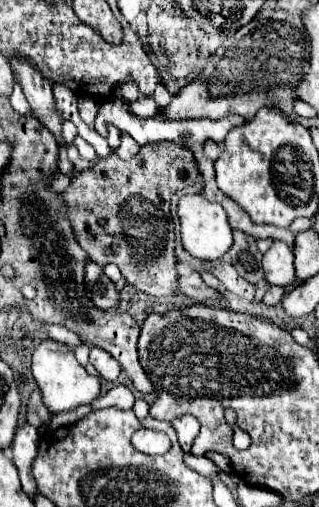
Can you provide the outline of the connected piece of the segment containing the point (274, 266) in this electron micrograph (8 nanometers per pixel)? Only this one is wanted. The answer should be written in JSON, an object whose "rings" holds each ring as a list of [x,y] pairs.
{"rings":[[[274,240],[270,250],[264,254],[262,260],[262,268],[264,268],[264,276],[270,284],[274,286],[282,286],[288,288],[294,284],[296,280],[296,270],[294,270],[294,254],[292,248],[286,246],[280,240]]]}

